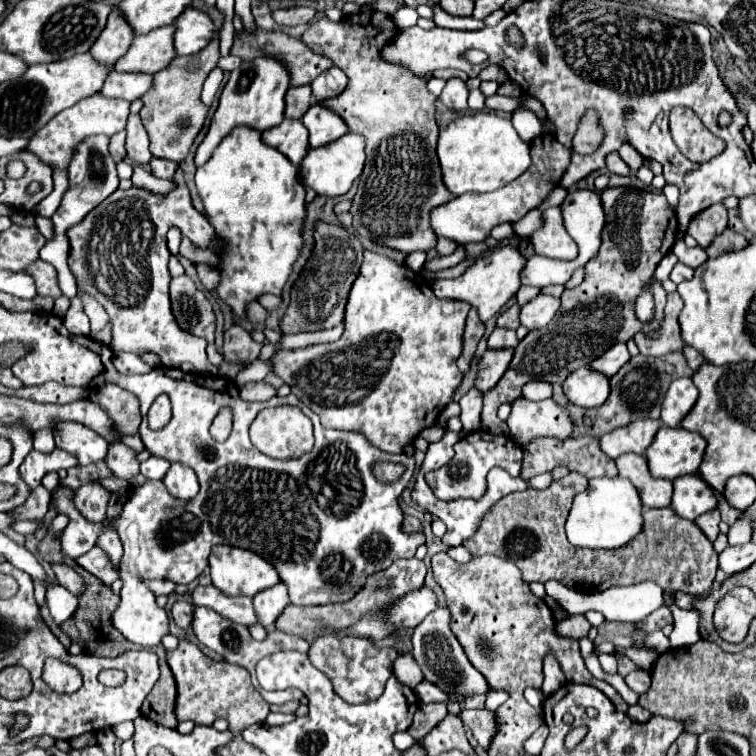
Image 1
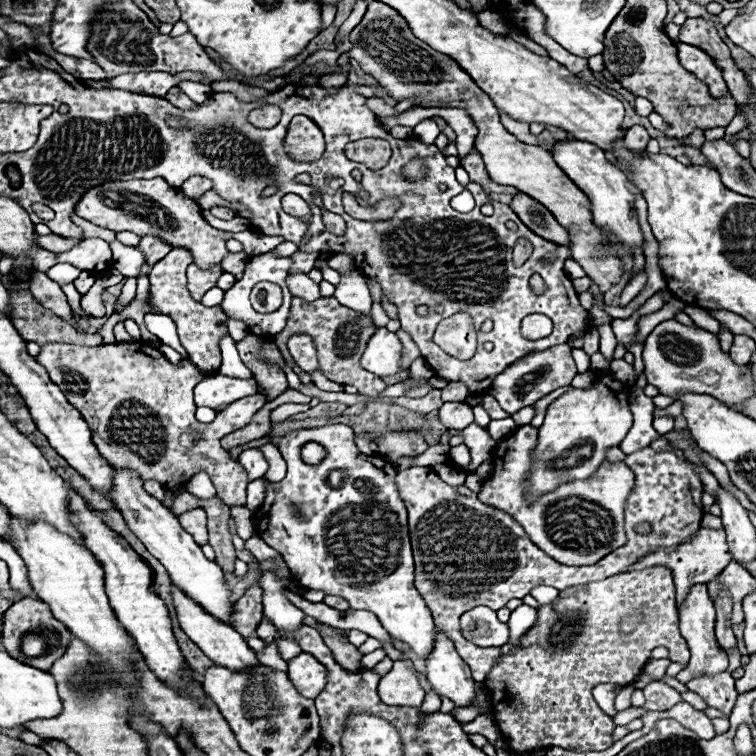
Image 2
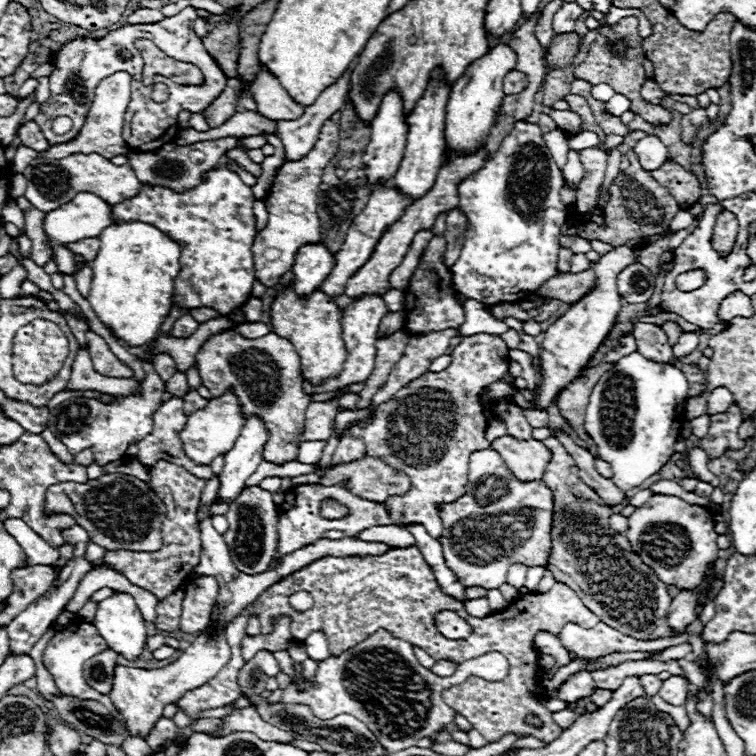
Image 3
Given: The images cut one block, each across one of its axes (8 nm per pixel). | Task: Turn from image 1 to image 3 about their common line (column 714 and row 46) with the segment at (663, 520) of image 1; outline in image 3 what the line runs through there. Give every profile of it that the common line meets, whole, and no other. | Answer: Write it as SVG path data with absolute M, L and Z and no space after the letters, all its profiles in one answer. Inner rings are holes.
M568 34L568 36L556 36L552 40L550 46L550 54L546 56L546 62L554 68L562 68L566 66L572 56L578 52L578 38L576 34Z

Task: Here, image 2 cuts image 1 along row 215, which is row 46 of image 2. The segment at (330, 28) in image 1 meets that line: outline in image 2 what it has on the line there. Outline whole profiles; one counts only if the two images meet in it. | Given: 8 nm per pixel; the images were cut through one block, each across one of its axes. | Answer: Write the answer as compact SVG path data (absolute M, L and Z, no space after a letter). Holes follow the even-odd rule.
M380 2L368 4L362 22L350 34L350 42L350 58L358 60L362 70L376 78L378 84L394 100L400 102L406 98L414 98L414 106L466 110L478 128L474 146L484 158L486 170L492 180L500 186L512 186L518 192L532 196L534 200L544 204L564 228L568 228L572 240L572 258L586 270L586 274L600 286L602 292L606 292L620 280L622 262L612 254L612 240L592 224L590 204L584 192L580 192L580 188L576 188L576 184L568 180L568 176L554 162L552 154L548 154L540 146L530 146L516 140L516 136L512 136L502 126L500 112L496 110L492 100L486 96L486 92L476 88L474 80L456 64L456 60L444 56L442 52L436 52L434 48L418 40L408 28L406 20L394 8L388 8Z

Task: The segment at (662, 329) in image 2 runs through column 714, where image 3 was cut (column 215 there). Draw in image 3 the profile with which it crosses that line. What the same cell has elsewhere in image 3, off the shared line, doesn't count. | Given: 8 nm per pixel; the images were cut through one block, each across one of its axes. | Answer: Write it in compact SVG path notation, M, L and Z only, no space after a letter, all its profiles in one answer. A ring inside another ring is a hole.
M234 330L220 332L206 340L196 354L196 364L202 384L212 392L212 398L234 392L242 404L242 414L256 416L266 424L268 442L262 452L266 462L282 466L298 458L306 408L312 402L312 396L302 388L300 356L286 338L270 332L268 336L248 340L238 336Z

